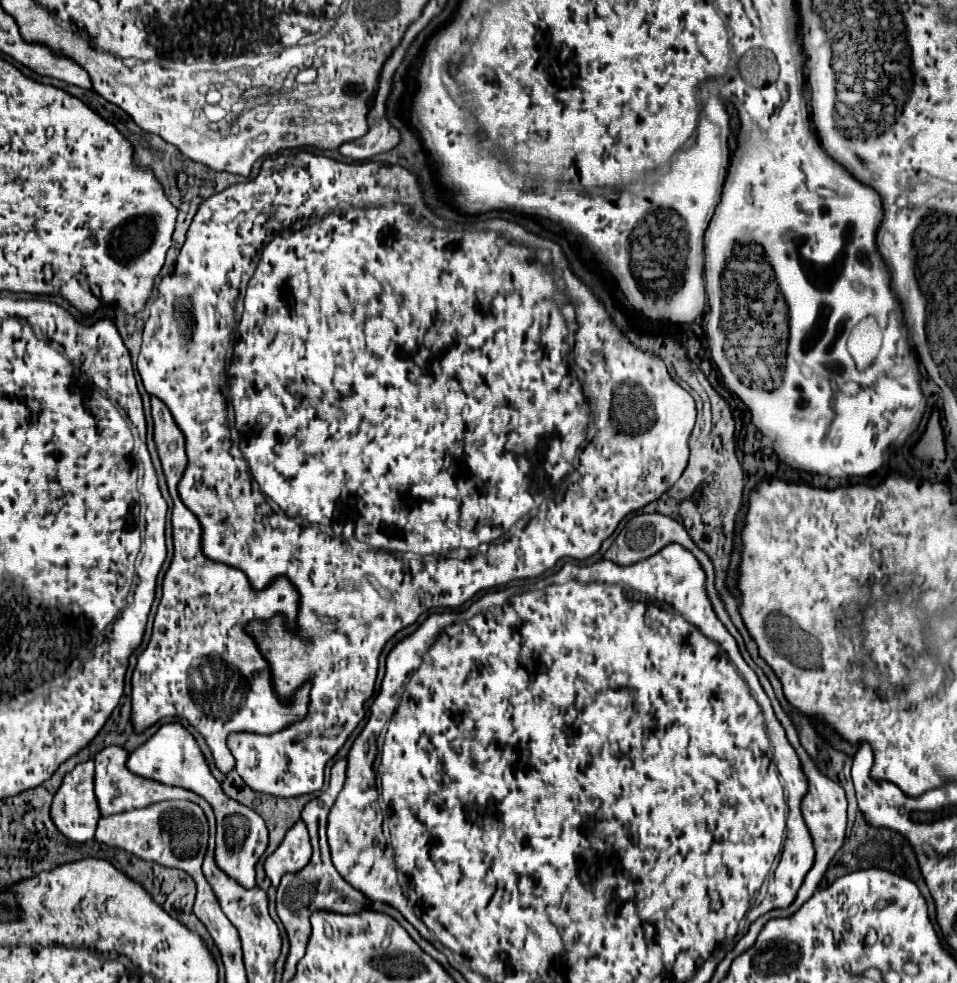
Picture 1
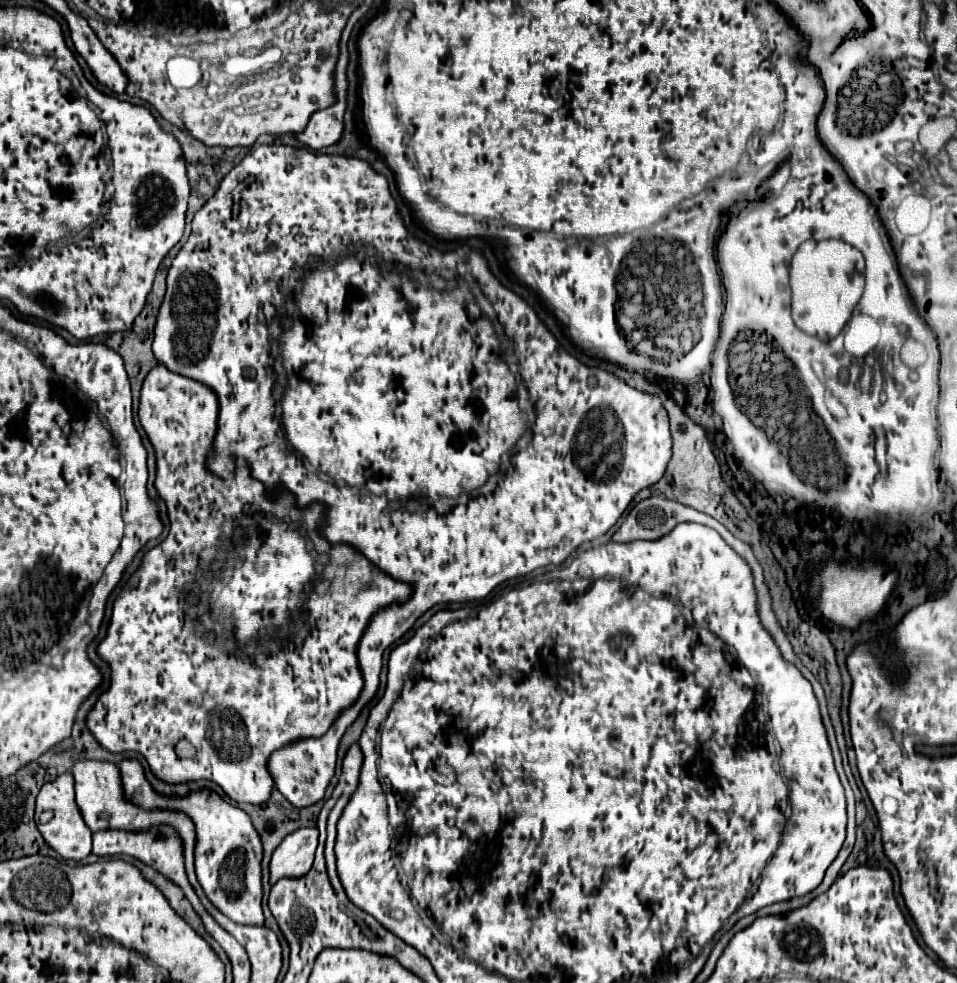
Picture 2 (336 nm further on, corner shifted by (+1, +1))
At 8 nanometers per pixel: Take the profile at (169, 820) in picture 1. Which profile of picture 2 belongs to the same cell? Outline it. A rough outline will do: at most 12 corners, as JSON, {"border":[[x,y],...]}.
{"border":[[163,823],[93,833],[93,853],[131,855],[185,891],[183,841]]}

